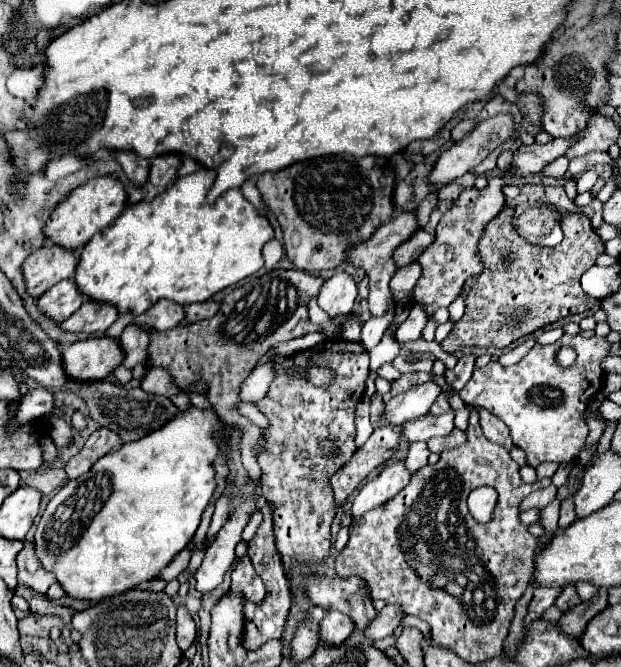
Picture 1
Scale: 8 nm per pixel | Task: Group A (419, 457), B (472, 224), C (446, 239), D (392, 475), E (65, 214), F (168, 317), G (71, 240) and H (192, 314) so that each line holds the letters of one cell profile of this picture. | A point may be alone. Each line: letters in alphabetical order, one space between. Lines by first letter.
A
B C
D
E G
F
H

